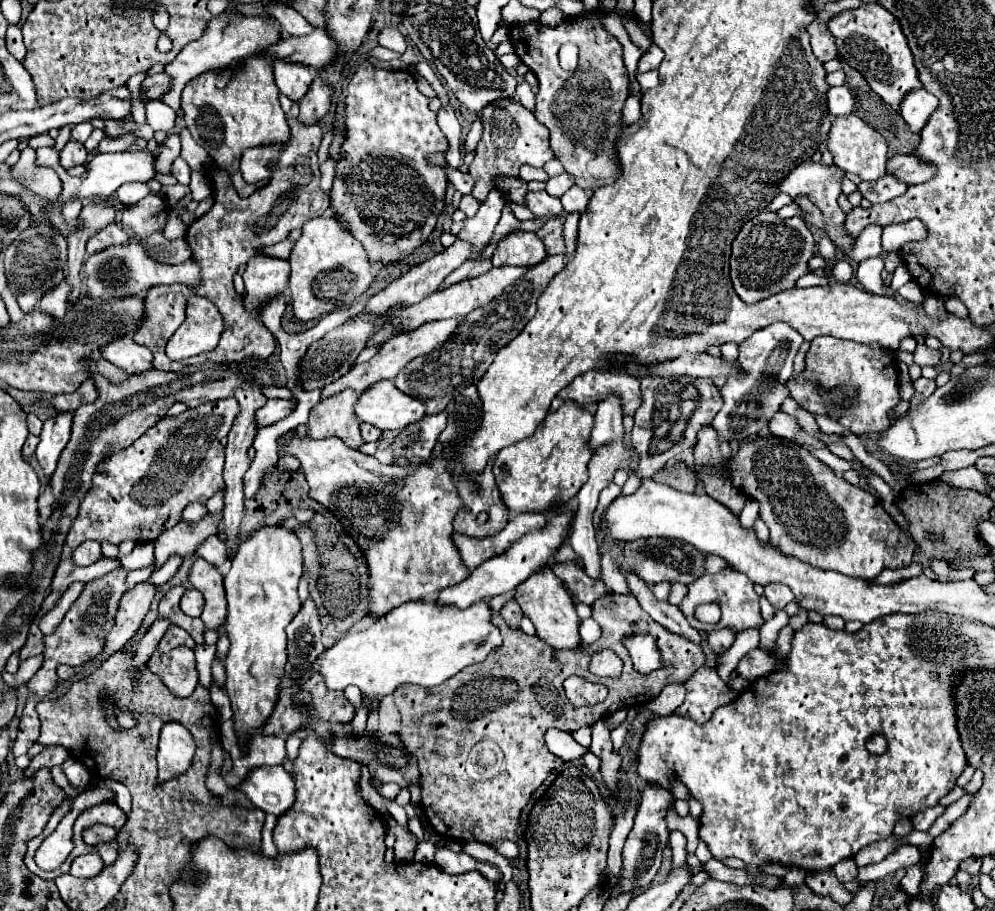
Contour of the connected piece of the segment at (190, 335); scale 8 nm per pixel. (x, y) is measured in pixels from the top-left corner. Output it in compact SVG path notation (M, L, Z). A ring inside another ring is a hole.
M191 296L187 300L185 322L173 334L166 345L166 354L172 361L185 360L197 356L199 352L209 352L219 344L225 322L219 310L201 296Z

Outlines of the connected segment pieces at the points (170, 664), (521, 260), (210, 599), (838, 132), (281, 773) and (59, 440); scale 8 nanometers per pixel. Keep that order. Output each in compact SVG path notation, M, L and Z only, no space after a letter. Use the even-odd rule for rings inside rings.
M171 650L167 654L153 652L147 662L149 670L161 678L161 682L173 692L173 696L187 698L197 686L195 654L183 650Z
M513 232L499 242L493 266L533 266L545 260L547 250L535 232Z
M197 558L193 568L191 568L189 582L205 598L205 608L201 614L205 628L217 630L219 626L223 626L225 616L227 616L227 600L225 600L225 588L223 588L221 572L217 568L213 568L213 564Z
M857 114L833 118L829 138L827 138L827 150L833 154L833 164L837 168L841 168L845 172L853 172L861 180L877 180L877 178L885 176L887 142L875 128L871 128L867 122L863 122Z
M261 766L247 774L239 790L263 812L279 816L293 806L295 784L283 766Z
M67 412L59 414L55 418L49 418L43 424L43 432L39 436L41 442L35 450L35 456L47 478L53 476L59 454L63 452L65 444L69 442L69 434L71 434L71 414L67 414Z

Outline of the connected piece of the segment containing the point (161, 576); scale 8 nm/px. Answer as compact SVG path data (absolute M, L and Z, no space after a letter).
M169 556L169 560L167 560L159 570L155 570L155 572L151 574L151 578L149 578L149 580L157 582L157 586L163 586L169 578L173 578L173 574L179 570L181 562L183 562L183 558L181 558L181 556Z

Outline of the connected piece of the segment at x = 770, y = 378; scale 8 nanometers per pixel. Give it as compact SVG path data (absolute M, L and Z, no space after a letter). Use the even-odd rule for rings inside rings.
M783 322L757 330L753 336L749 336L749 340L743 340L737 358L737 368L741 374L727 378L725 386L721 388L723 408L713 420L713 428L717 428L721 438L727 442L741 442L747 440L749 434L759 434L765 430L765 420L771 420L775 412L781 410L783 400L789 396L785 382L793 374L793 356L801 344L803 336Z

